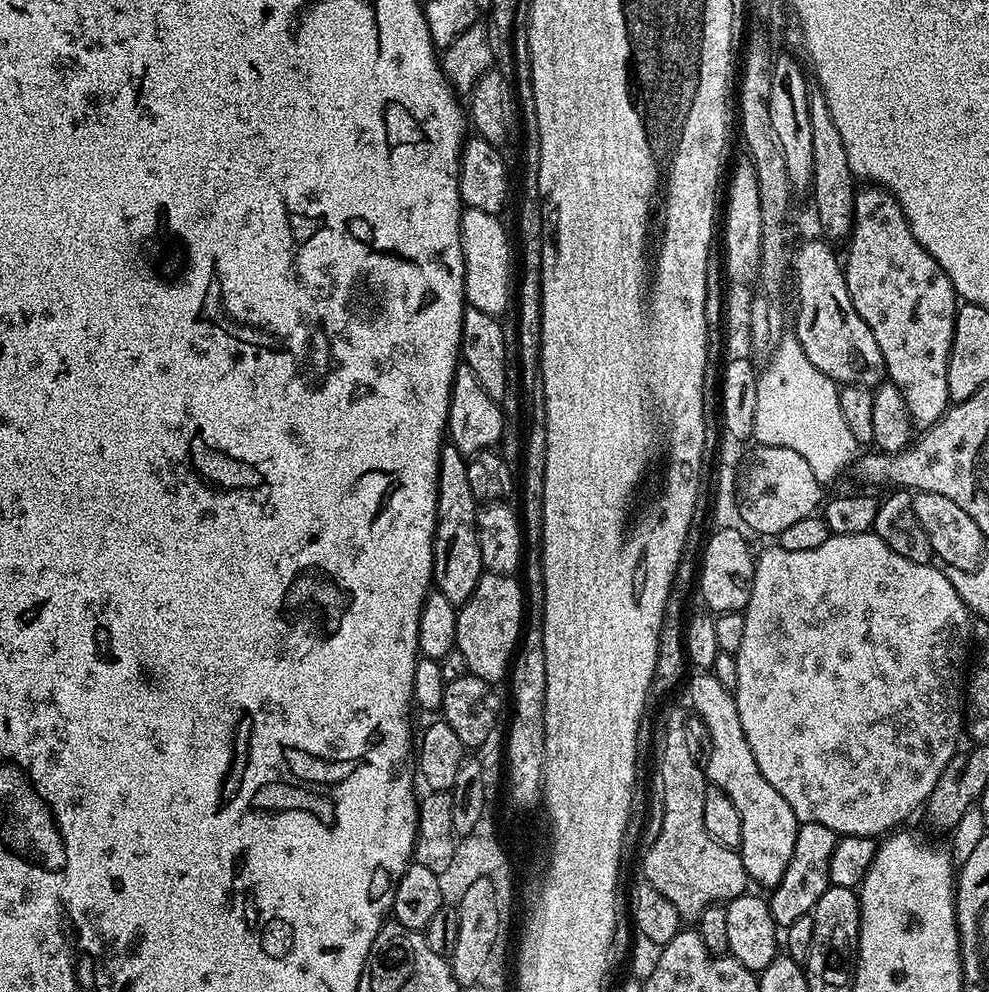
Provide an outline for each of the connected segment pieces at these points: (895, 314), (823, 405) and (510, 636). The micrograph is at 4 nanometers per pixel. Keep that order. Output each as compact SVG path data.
M864 186L857 191L852 235L848 237L846 247L848 257L842 260L846 290L850 290L850 302L854 302L858 318L870 326L870 334L874 334L874 342L878 342L878 350L882 350L887 379L902 394L917 429L937 424L950 407L946 366L952 349L958 307L958 297L950 278L920 245L918 238L914 238L906 222L906 214L902 214L902 206L886 188Z
M785 334L777 344L777 348L773 350L772 355L767 357L765 368L761 367L758 372L758 403L754 409L754 430L752 431L755 443L766 447L786 447L794 450L797 454L802 454L806 458L807 465L814 470L814 475L818 482L823 486L828 486L832 479L847 466L848 463L855 461L858 456L858 441L854 438L854 434L850 434L846 421L842 418L842 406L838 406L838 394L840 388L836 381L830 379L826 374L822 374L822 370L818 370L818 366L814 366L814 362L810 362L810 358L806 358L806 350L802 350L802 346L798 342L798 338L794 334Z
M485 572L474 586L474 594L464 604L459 605L456 614L456 647L465 658L467 671L494 686L509 675L510 665L522 639L522 629L526 623L524 616L526 592L516 576L503 576Z

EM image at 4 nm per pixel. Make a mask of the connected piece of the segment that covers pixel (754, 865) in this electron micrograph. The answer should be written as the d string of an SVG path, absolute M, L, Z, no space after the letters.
M708 670L690 680L687 684L692 708L708 731L706 779L711 787L721 788L730 802L738 806L738 818L742 818L742 842L738 851L749 881L771 890L782 880L782 874L786 874L786 866L790 866L790 854L794 854L794 838L800 824L786 798L766 782L762 770L758 770L758 762L754 762L754 750L750 750L750 742L746 742L746 734L742 734L742 718L738 718L733 689L722 686Z

